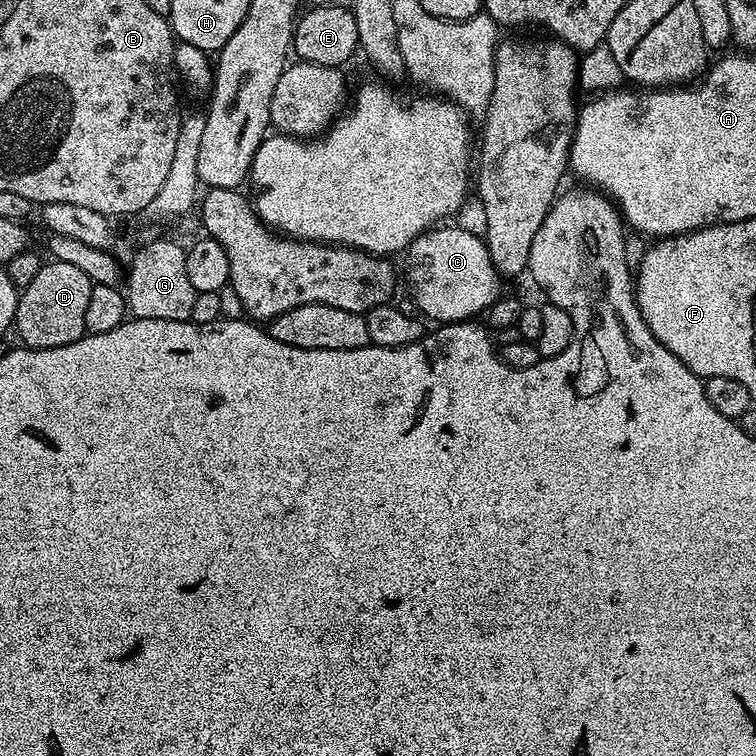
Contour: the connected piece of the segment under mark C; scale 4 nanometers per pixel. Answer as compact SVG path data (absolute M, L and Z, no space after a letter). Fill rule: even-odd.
M456 224L429 229L406 249L406 278L421 315L433 323L452 323L479 317L501 295L502 278L493 266L487 243Z

